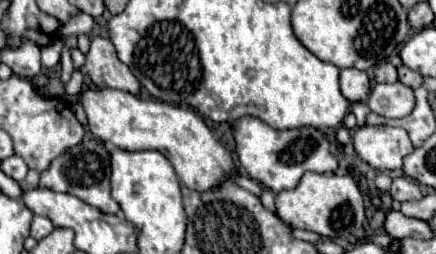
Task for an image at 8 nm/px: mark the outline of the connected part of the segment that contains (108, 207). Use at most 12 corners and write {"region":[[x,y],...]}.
{"region":[[93,137],[59,155],[41,187],[119,215],[109,151]]}

